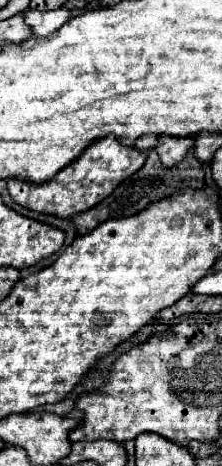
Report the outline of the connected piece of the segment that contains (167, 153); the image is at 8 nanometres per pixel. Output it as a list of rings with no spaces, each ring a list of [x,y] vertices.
[[[161,135],[159,137],[159,157],[165,165],[177,165],[185,153],[193,147],[195,137],[169,137],[169,135]]]

